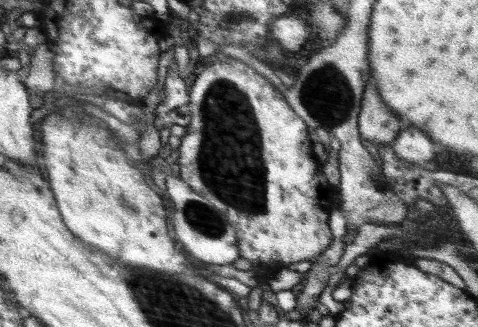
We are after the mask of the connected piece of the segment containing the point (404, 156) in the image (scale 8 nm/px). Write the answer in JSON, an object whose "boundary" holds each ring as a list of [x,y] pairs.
{"boundary":[[[405,124],[403,130],[396,137],[392,150],[399,159],[419,164],[429,161],[435,155],[433,147],[431,139],[423,131],[414,125]]]}

